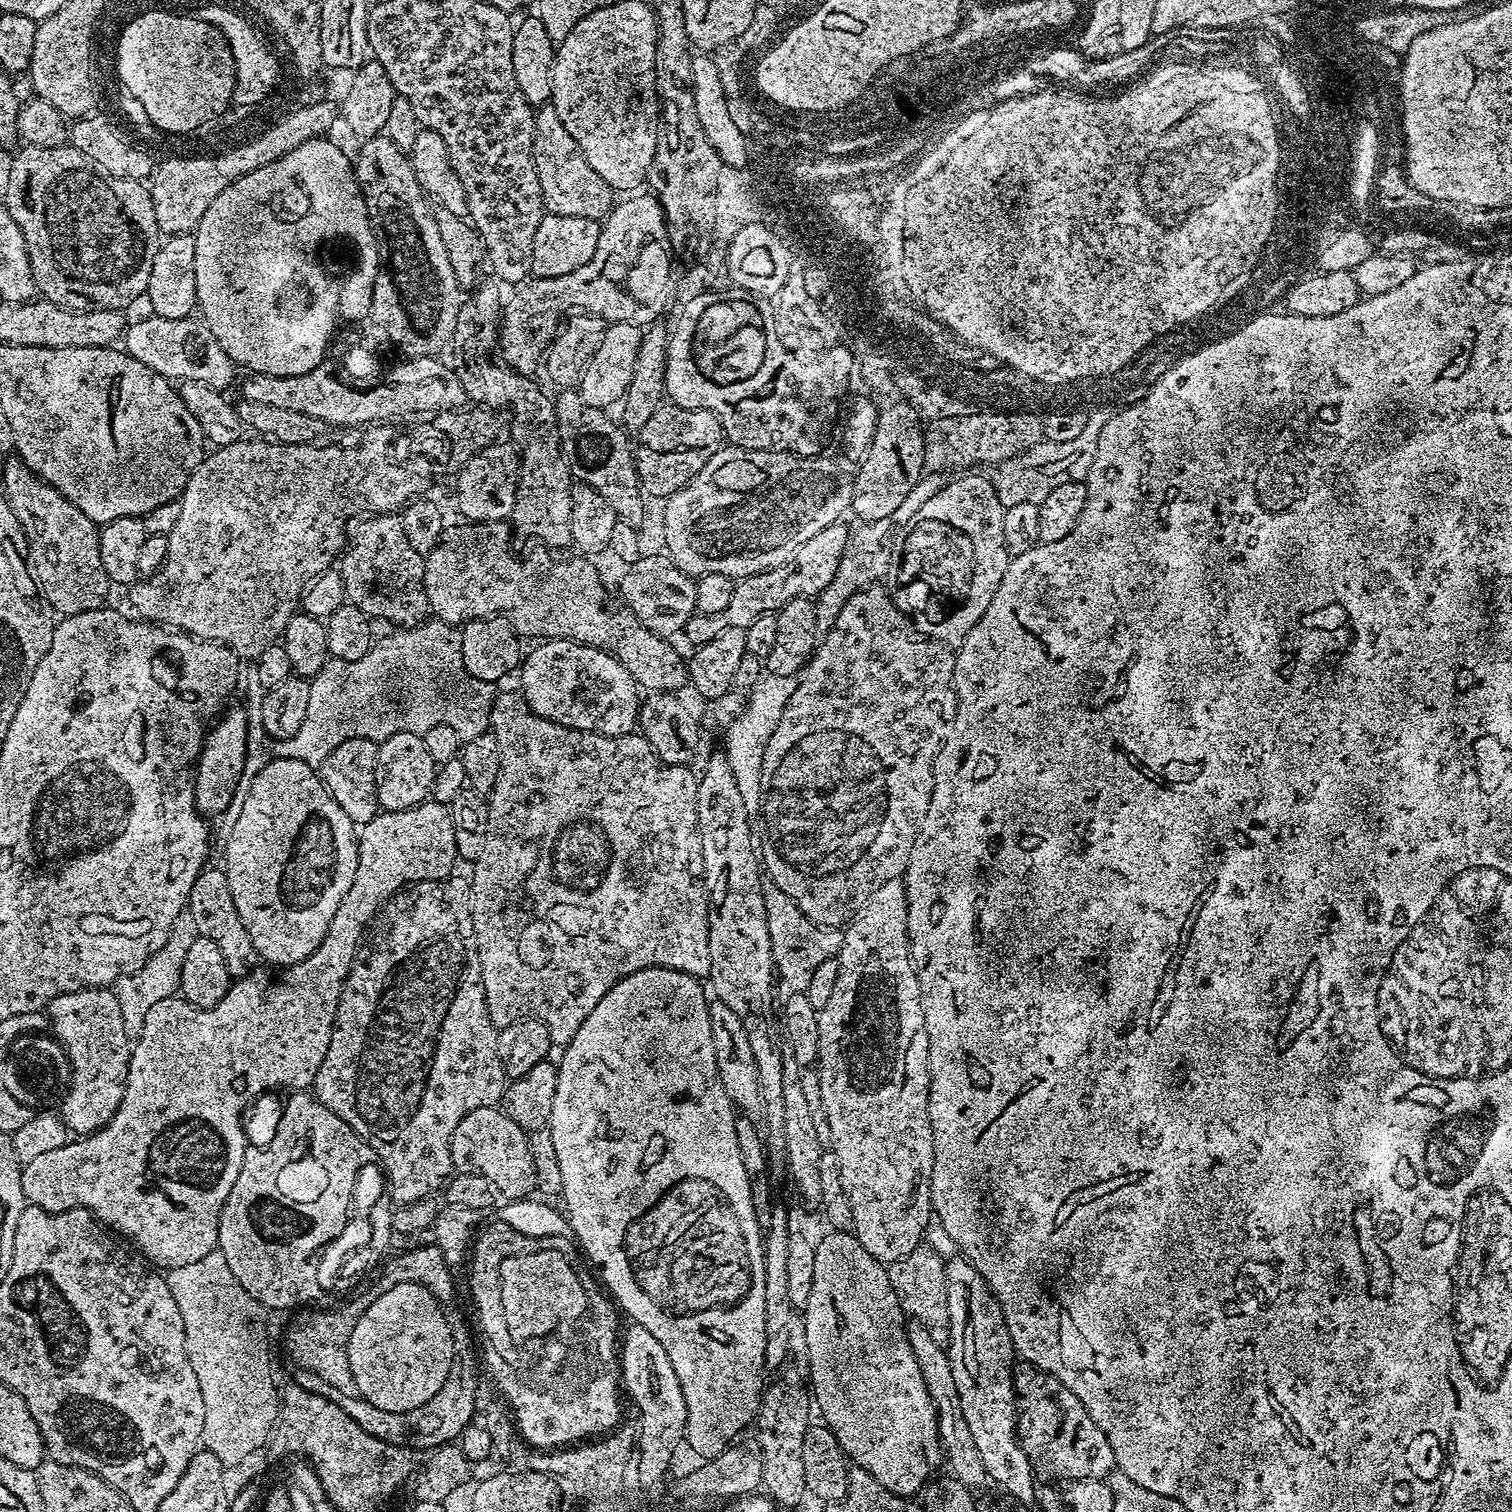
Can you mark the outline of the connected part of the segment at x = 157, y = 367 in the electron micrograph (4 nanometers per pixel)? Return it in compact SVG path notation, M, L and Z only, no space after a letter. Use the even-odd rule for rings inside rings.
M148 314L148 317L127 325L124 335L125 349L144 365L150 366L156 373L168 379L178 382L186 379L203 380L217 388L229 389L233 387L232 384L236 378L236 366L222 347L217 329L209 321L207 323L198 317L162 318L155 314Z

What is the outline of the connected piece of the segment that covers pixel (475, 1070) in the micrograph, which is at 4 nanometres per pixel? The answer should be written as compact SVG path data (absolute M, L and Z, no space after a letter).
M453 874L442 880L417 880L415 884L401 888L380 909L371 925L370 935L361 943L359 952L352 960L352 969L348 972L346 982L342 986L342 994L338 998L338 1010L334 1014L330 1046L326 1046L326 1058L322 1058L322 1066L318 1066L318 1074L311 1086L316 1100L322 1106L326 1106L326 1110L334 1110L334 1114L338 1114L338 1118L342 1118L342 1122L346 1122L353 1128L372 1148L373 1157L378 1164L380 1160L385 1174L388 1175L388 1192L392 1195L393 1205L419 1205L433 1194L439 1193L454 1172L452 1139L454 1130L458 1130L458 1122L462 1122L462 1118L466 1118L466 1114L474 1110L494 1108L503 1101L504 1091L507 1090L510 1081L504 1073L502 1058L498 1058L499 1037L500 1029L494 1026L486 1006L482 966L478 962L471 879L467 875Z

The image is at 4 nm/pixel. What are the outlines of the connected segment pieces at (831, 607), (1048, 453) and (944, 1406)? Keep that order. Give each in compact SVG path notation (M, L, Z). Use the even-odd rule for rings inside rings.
M929 471L921 476L918 483L915 484L915 488L910 490L907 494L906 500L898 510L890 514L889 517L876 519L859 525L860 527L857 531L856 529L849 535L848 539L848 549L845 552L842 562L839 563L838 571L834 576L834 581L830 582L830 586L826 588L824 592L820 595L821 607L824 607L830 611L830 614L835 614L854 596L854 594L861 592L864 588L871 587L875 582L882 577L885 578L891 573L895 563L896 551L899 551L901 545L904 544L905 536L908 533L908 527L912 524L914 515L918 514L919 510L922 510L922 506L926 504L929 500L934 498L934 494L938 494L938 490L942 490L946 483L945 477L941 473Z
M1091 428L1078 438L1038 443L1010 459L1004 460L991 471L990 479L1004 509L1022 502L1039 504L1050 490L1066 482L1087 481L1090 466L1098 450L1098 434L1101 428Z
M916 1322L911 1325L910 1339L912 1349L919 1360L922 1376L927 1384L928 1393L935 1404L939 1418L940 1438L944 1445L944 1453L947 1464L950 1464L949 1471L957 1480L971 1488L978 1488L987 1483L985 1466L982 1457L979 1455L978 1446L971 1437L970 1426L967 1425L965 1416L961 1410L961 1400L958 1398L957 1386L954 1383L952 1362L948 1356L947 1349L940 1344L939 1340L925 1324Z

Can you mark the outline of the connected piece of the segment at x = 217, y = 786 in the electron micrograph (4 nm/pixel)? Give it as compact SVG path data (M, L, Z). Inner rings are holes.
M243 707L232 708L227 712L228 709L209 727L200 748L200 759L194 765L196 810L208 818L226 811L232 799L234 804L240 775L244 776L246 772L244 763L248 757L248 713Z

